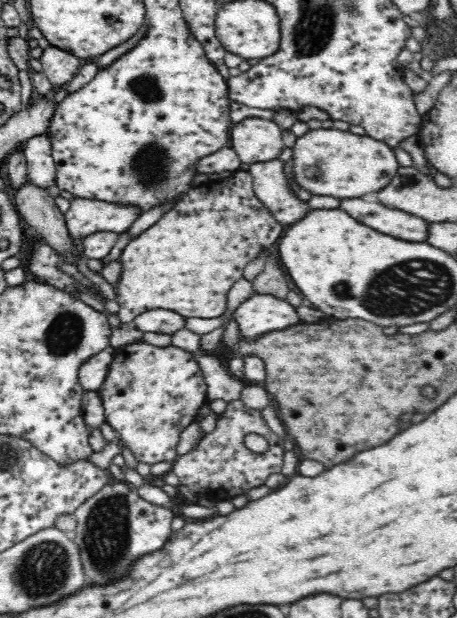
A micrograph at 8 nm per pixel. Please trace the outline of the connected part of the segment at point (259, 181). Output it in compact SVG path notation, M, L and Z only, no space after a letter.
M279 158L250 164L248 172L253 176L253 189L259 201L272 216L285 226L297 223L307 217L311 207L301 201L289 187Z

